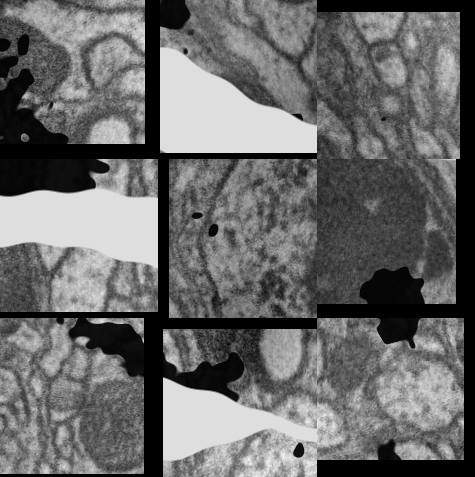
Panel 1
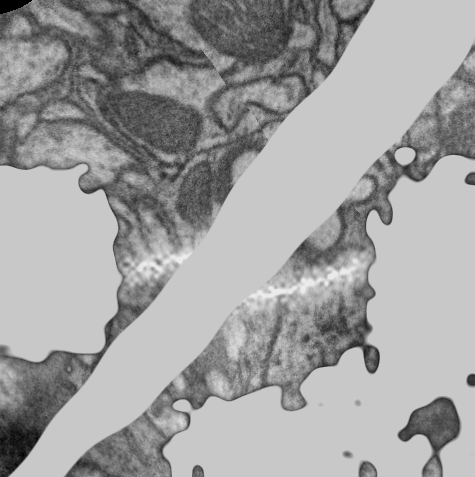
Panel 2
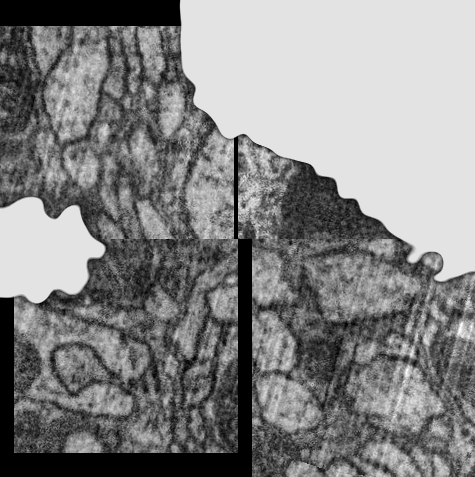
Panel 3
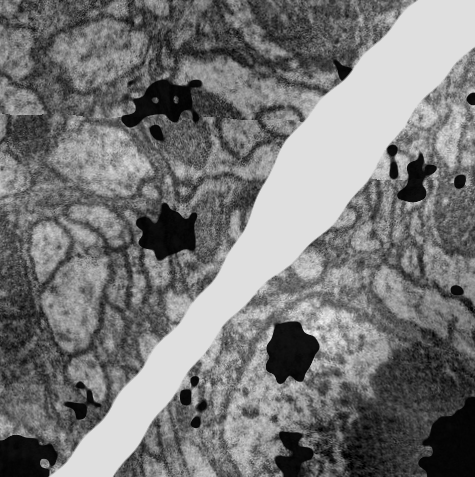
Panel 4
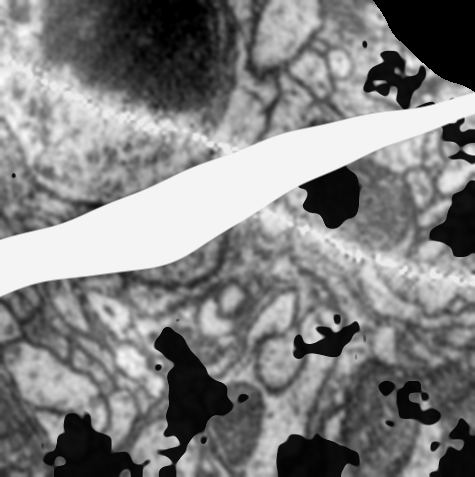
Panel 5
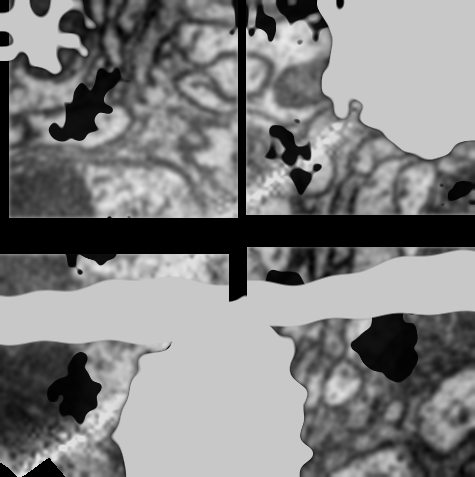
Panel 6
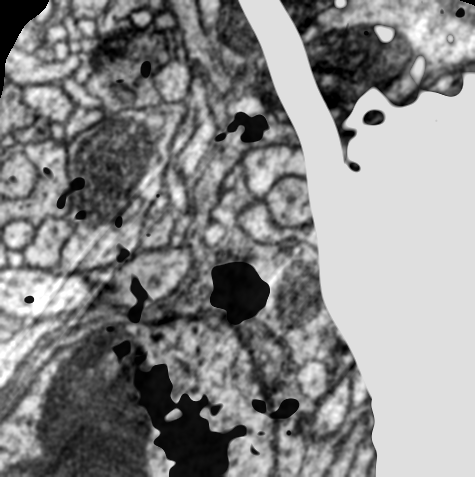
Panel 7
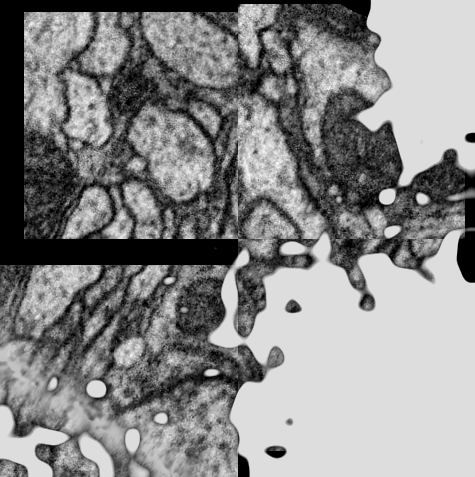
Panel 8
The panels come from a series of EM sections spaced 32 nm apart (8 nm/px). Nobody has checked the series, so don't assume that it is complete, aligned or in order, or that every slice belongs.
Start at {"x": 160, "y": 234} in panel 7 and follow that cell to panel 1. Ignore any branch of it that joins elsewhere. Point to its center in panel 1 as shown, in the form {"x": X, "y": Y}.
{"x": 238, "y": 13}

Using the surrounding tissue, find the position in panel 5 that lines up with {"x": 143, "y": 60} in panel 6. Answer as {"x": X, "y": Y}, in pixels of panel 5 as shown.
{"x": 320, "y": 271}

